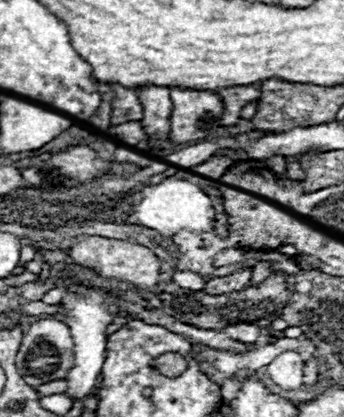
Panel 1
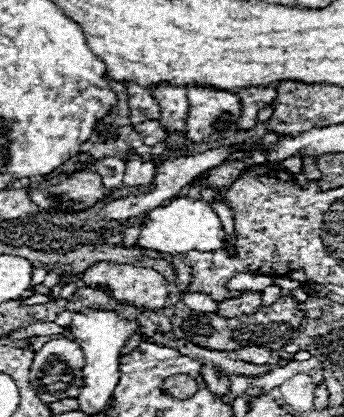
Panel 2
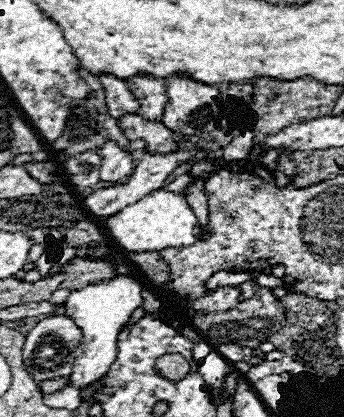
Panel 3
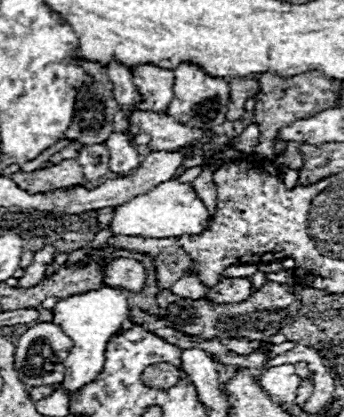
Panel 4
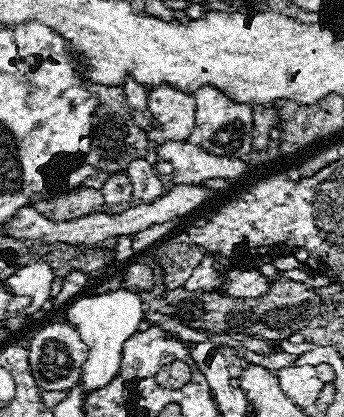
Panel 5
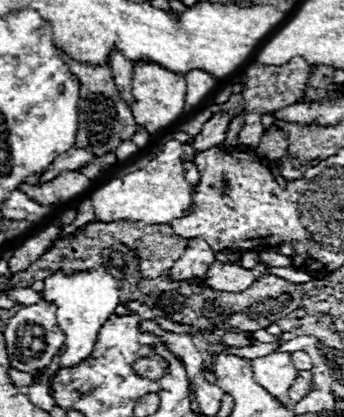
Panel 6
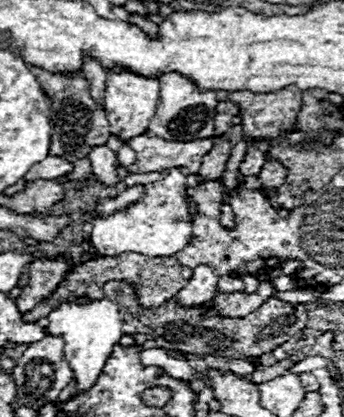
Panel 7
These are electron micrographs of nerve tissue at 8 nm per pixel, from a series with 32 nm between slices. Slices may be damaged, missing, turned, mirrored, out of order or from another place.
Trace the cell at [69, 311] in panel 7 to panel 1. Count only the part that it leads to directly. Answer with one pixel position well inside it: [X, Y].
[88, 320]

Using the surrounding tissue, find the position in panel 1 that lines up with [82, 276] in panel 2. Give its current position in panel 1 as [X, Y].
[71, 252]

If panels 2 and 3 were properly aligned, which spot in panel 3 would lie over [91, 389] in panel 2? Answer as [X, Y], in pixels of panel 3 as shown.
[86, 368]

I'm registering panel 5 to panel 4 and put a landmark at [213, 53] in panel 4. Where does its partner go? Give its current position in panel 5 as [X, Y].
[233, 78]

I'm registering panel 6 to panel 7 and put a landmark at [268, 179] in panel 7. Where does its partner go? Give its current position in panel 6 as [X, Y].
[267, 150]

